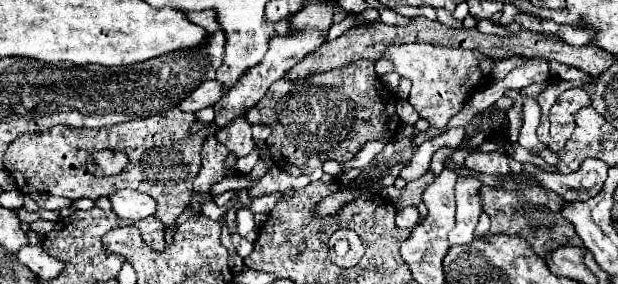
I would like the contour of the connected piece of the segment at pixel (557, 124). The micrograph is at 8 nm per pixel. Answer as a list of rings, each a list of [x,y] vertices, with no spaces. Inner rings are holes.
[[[570,88],[562,96],[558,96],[550,112],[552,142],[549,148],[552,151],[559,152],[564,148],[570,134],[574,132],[574,116],[584,106],[590,106],[590,96],[582,88]]]

